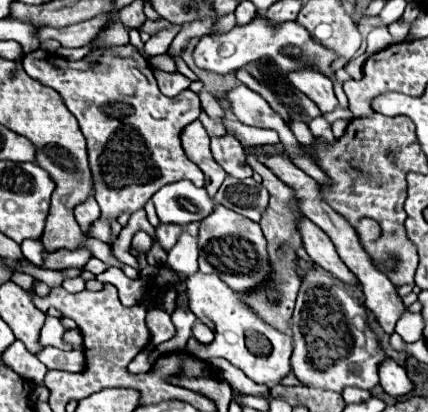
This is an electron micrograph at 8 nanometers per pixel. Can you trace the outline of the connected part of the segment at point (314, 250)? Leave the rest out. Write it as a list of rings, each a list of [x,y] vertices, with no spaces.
[[[302,217],[298,221],[296,229],[300,231],[300,237],[302,237],[306,253],[310,255],[310,259],[316,265],[324,267],[326,271],[332,271],[332,275],[336,275],[338,279],[344,279],[344,283],[356,285],[356,275],[352,275],[352,271],[348,271],[346,265],[338,259],[336,249],[332,247],[332,241],[328,239],[328,235],[324,235],[320,231],[320,227],[316,227],[312,221]]]

